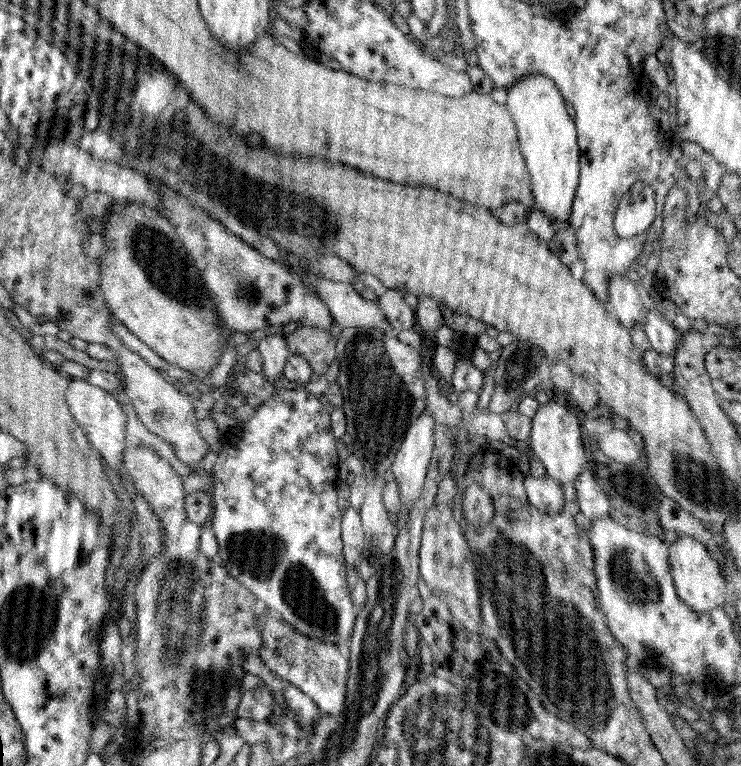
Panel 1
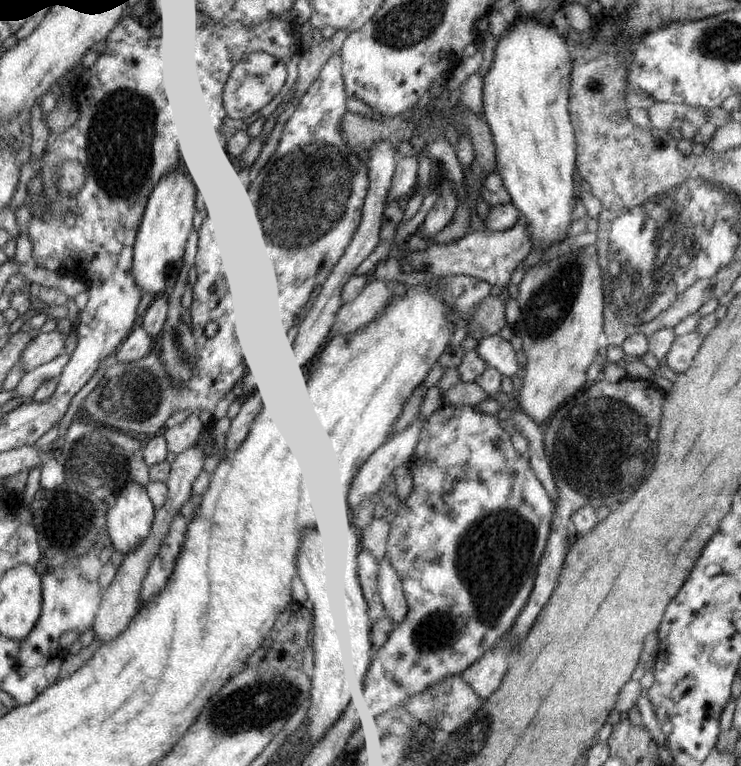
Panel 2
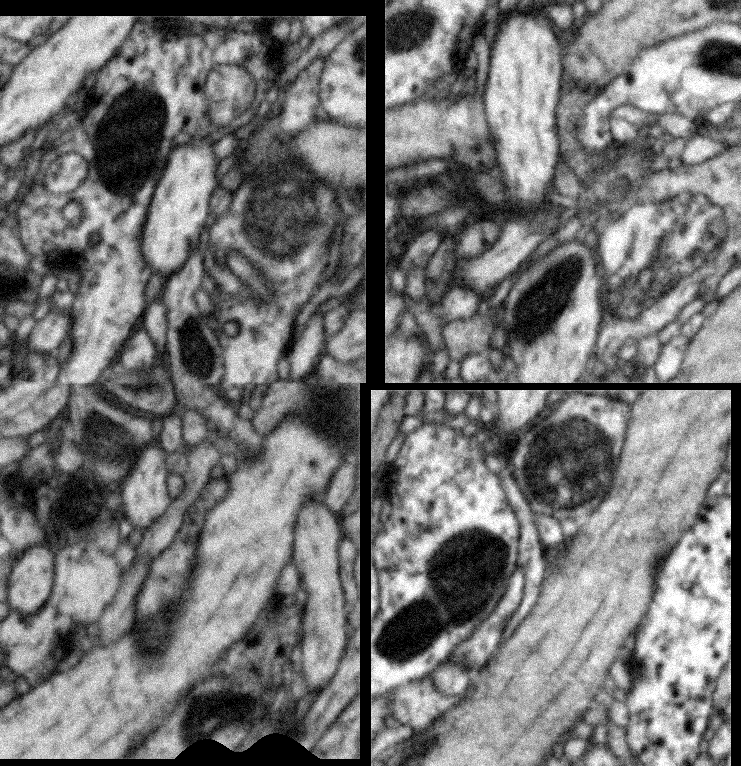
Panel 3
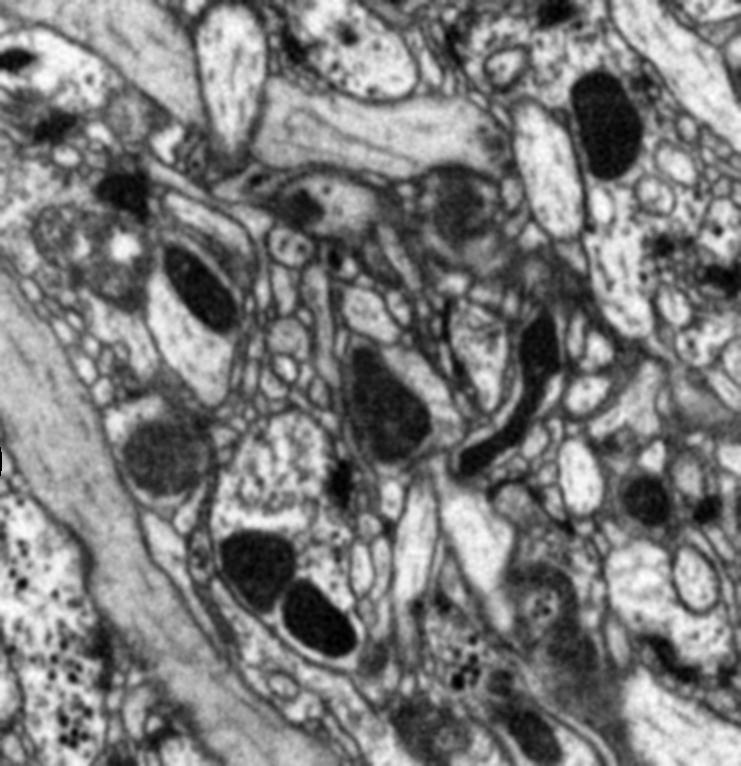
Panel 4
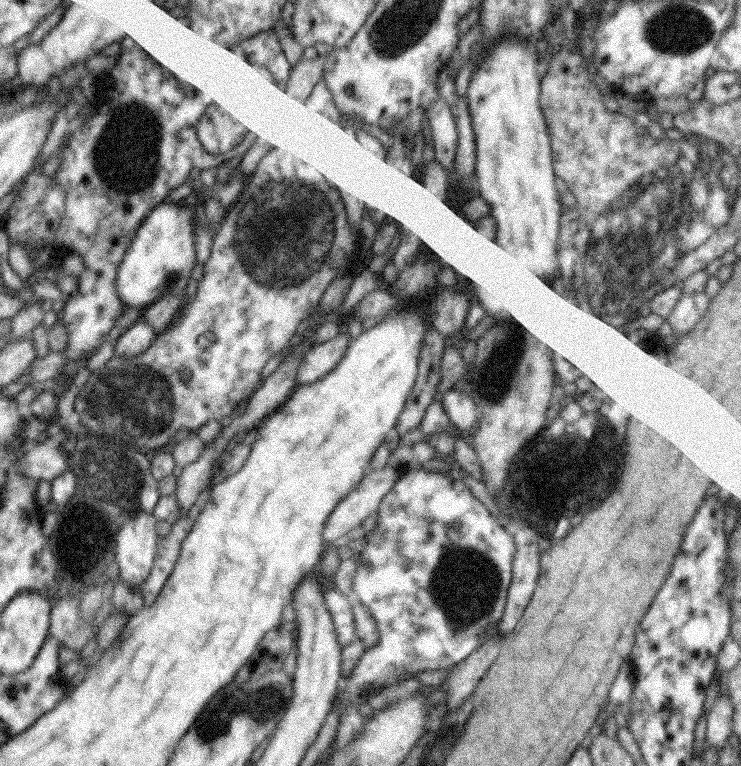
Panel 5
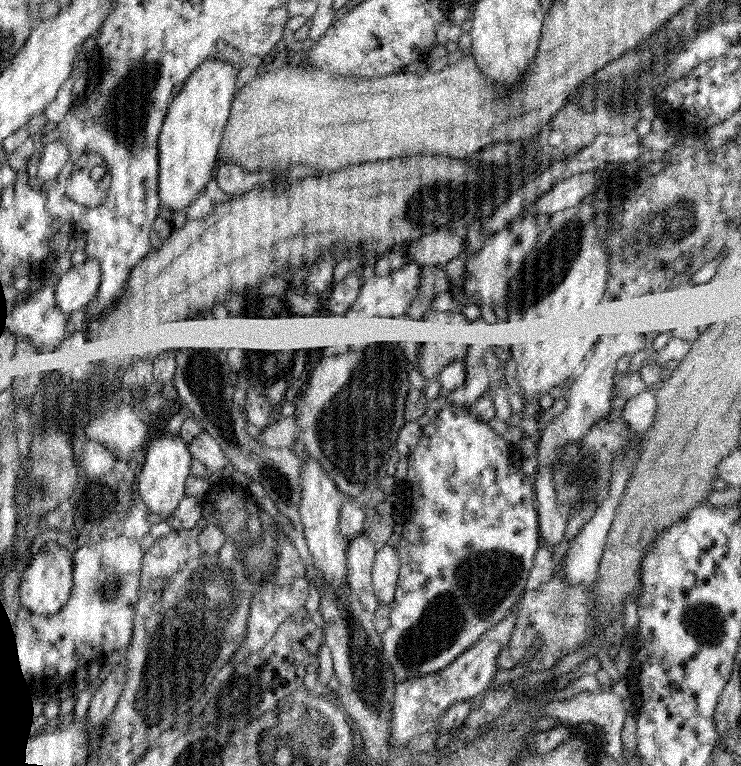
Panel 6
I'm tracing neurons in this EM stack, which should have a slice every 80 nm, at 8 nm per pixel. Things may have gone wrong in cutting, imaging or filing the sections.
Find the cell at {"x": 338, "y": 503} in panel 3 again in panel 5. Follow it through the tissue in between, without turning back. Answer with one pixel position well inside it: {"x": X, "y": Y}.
{"x": 346, "y": 516}

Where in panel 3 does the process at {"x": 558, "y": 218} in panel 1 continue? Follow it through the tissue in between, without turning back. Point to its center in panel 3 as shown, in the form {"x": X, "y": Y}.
{"x": 178, "y": 217}

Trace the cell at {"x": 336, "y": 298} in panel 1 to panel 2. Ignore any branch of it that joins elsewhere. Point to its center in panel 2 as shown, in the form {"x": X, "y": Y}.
{"x": 357, "y": 313}

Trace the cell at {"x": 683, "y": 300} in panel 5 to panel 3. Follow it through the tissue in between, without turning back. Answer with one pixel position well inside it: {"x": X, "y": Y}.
{"x": 670, "y": 356}

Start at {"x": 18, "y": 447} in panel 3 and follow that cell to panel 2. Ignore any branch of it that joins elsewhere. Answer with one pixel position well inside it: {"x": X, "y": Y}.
{"x": 11, "y": 462}

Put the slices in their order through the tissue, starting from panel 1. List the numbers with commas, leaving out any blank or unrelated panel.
1, 6, 4, 3, 2, 5

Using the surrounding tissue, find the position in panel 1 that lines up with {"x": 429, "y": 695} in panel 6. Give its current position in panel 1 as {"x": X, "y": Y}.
{"x": 318, "y": 672}

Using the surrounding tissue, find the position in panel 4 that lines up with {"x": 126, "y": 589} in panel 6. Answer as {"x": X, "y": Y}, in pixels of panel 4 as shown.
{"x": 616, "y": 577}

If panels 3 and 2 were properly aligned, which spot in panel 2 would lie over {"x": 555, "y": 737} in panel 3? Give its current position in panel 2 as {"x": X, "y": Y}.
{"x": 580, "y": 731}

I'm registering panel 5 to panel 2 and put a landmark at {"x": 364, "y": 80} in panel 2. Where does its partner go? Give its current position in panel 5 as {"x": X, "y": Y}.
{"x": 354, "y": 89}

